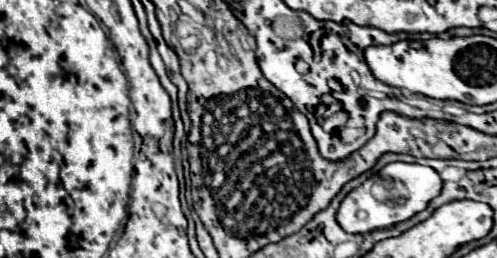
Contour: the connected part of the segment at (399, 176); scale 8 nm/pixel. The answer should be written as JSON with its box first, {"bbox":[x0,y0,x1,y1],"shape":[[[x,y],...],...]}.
{"bbox":[337,163,443,233],"shape":[[[389,163],[345,197],[337,211],[337,221],[347,233],[381,231],[425,211],[429,201],[435,199],[441,189],[443,181],[435,169],[417,163]]]}

